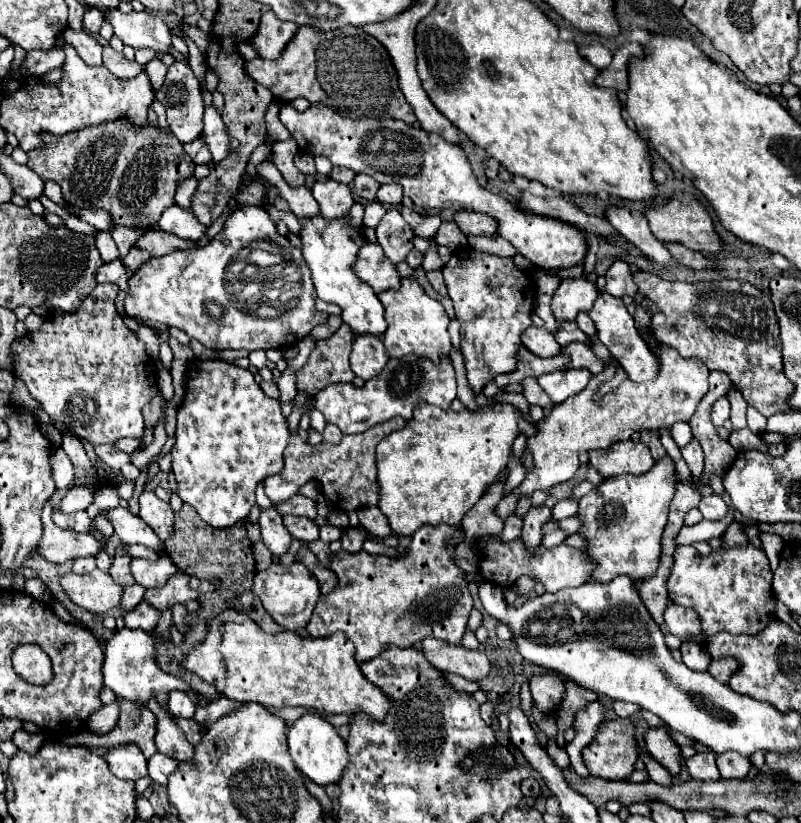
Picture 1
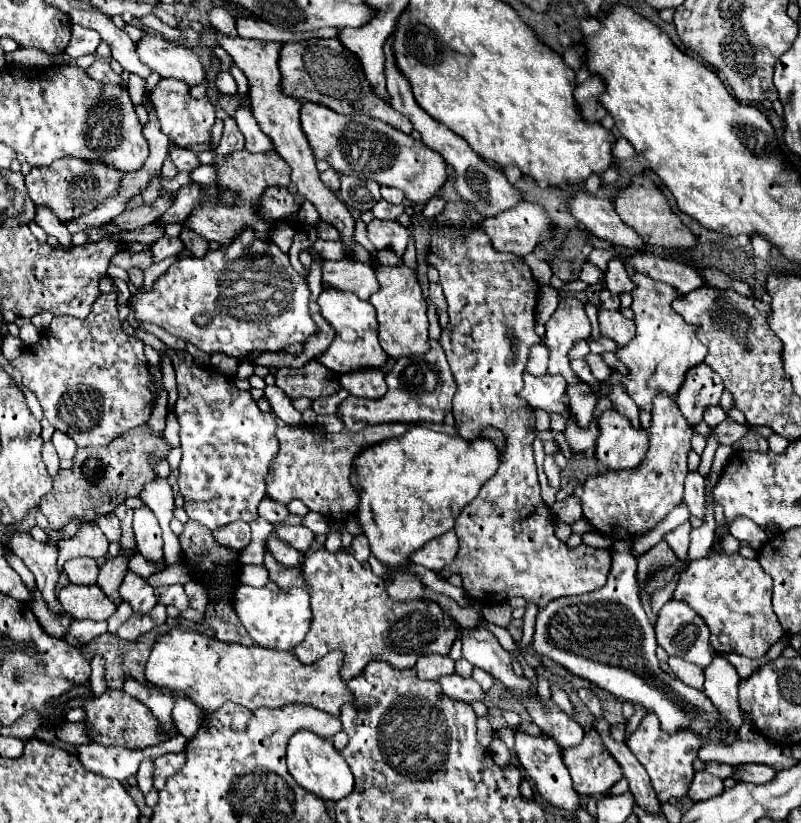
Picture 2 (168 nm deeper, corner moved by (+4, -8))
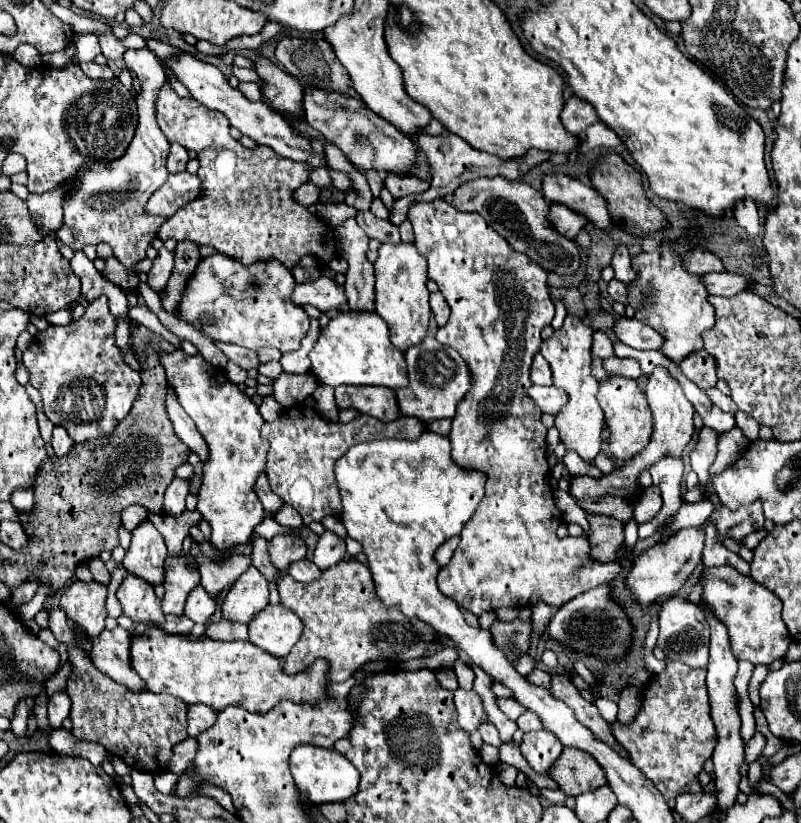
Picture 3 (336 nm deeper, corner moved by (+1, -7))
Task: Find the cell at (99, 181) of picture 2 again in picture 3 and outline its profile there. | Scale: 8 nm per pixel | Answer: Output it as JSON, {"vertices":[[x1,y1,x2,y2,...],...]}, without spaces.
{"vertices":[[63,185,55,191,49,191,47,195,29,195,27,207,31,213,31,219,43,233,55,233,59,229,59,223,63,221,63,199,65,191]]}

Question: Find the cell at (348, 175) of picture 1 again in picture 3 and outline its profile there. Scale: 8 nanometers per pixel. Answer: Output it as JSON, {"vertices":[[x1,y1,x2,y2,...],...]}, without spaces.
{"vertices":[[319,167,319,169,313,169,311,171,311,179,309,179,313,185,317,185,317,187,327,187,327,185,331,185,331,179,329,179,329,171,325,169,325,167]]}

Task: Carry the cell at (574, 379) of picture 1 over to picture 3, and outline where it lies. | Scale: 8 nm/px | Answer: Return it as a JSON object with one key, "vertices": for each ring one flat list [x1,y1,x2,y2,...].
{"vertices":[[595,331,595,333,593,333,591,353,593,353,593,355,599,355,599,357,603,357,603,359,613,357,613,355,615,355,615,351,613,351,613,341,611,341,603,331]]}

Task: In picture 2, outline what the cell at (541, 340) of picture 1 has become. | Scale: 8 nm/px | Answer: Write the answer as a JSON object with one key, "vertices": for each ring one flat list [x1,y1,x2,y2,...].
{"vertices":[[534,344,530,348,526,370,534,376,546,374,546,370,548,370,548,348,544,348,544,344]]}

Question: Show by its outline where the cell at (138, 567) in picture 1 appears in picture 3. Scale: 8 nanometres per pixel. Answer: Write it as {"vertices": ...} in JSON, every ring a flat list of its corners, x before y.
{"vertices":[[127,575,121,581,117,589,117,601,123,607,123,615,133,619,135,623,165,623,161,601,155,595,153,587,135,575]]}

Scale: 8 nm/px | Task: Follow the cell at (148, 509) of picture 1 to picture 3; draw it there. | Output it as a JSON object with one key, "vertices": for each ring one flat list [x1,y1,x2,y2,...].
{"vertices":[[151,521,141,523,131,535,133,539,123,559,123,567,131,575,145,579,149,585,163,585,163,563,167,557,167,545,163,541,163,535,155,529]]}

